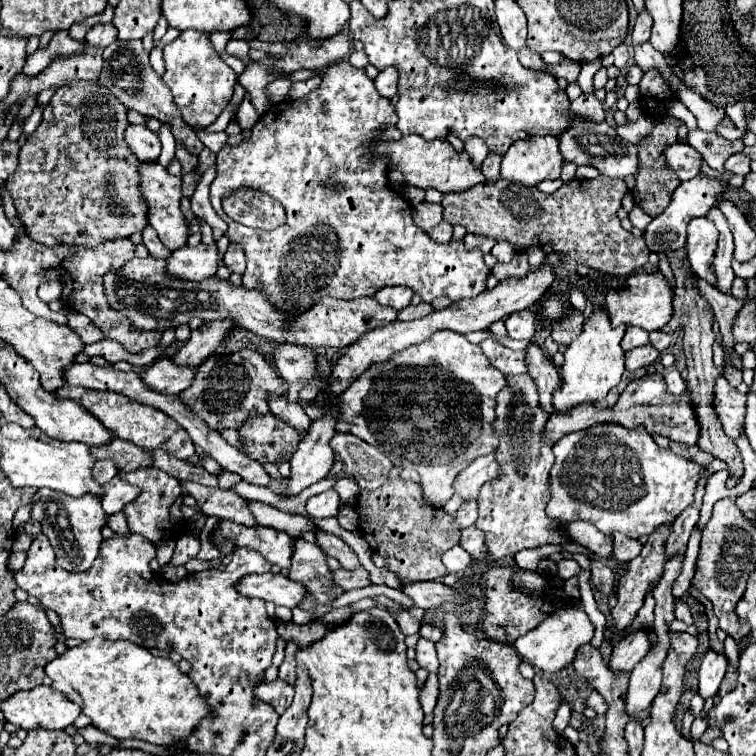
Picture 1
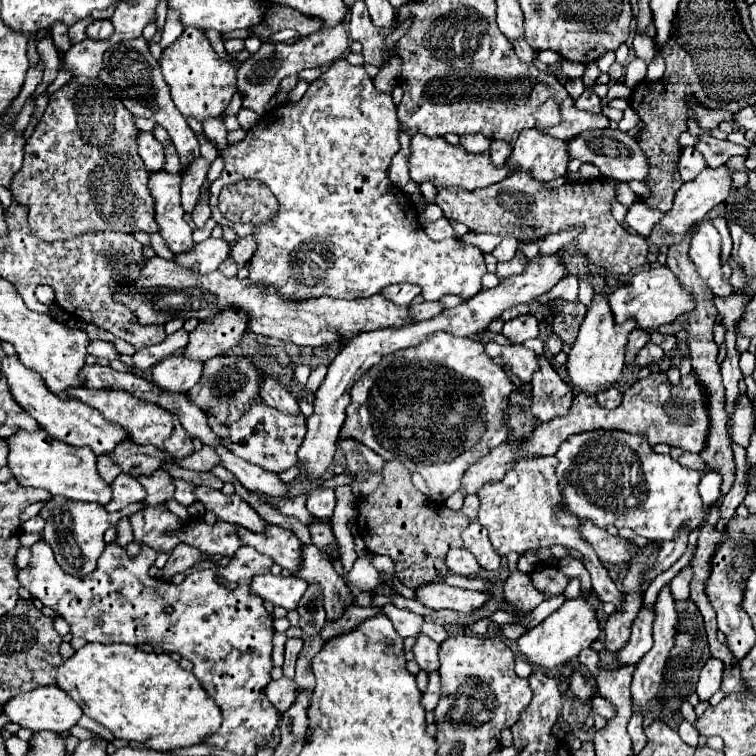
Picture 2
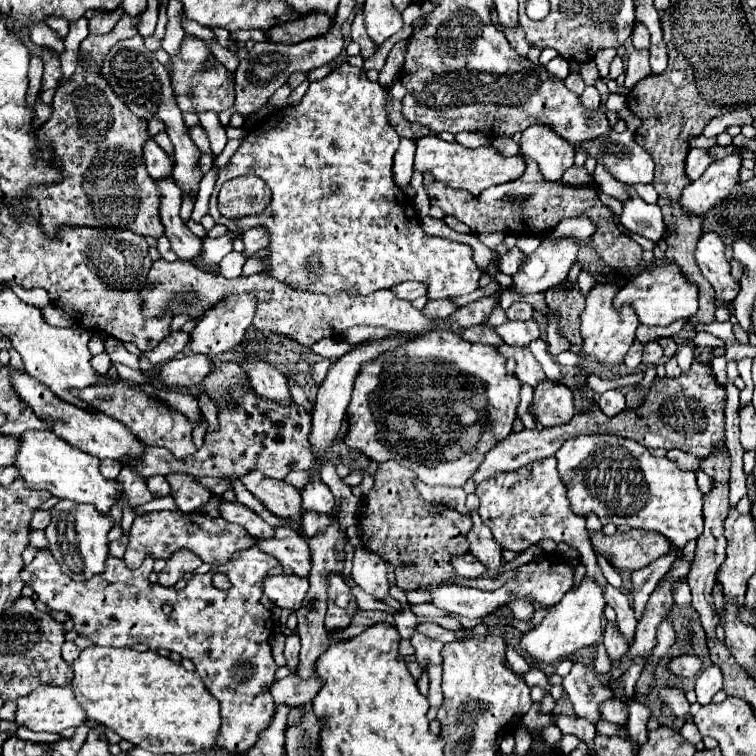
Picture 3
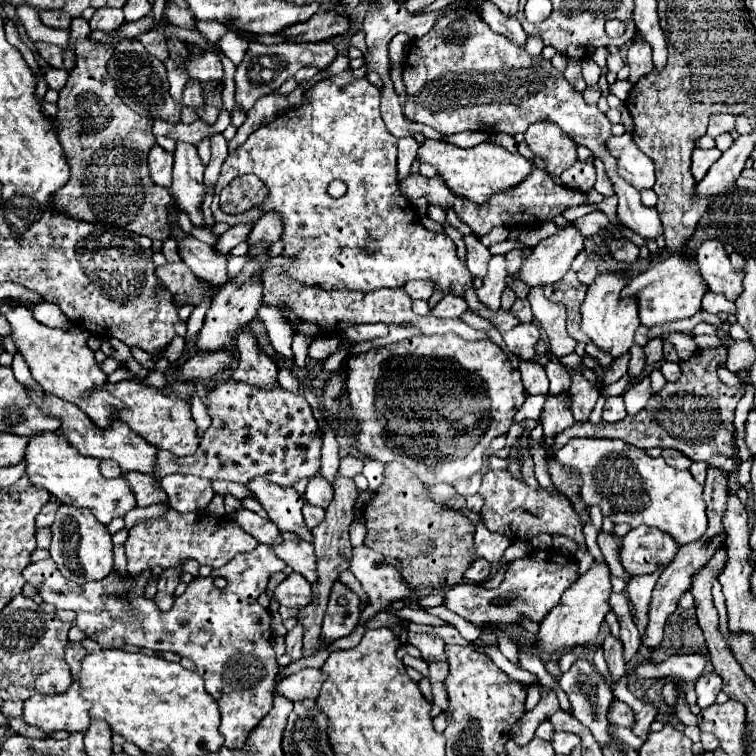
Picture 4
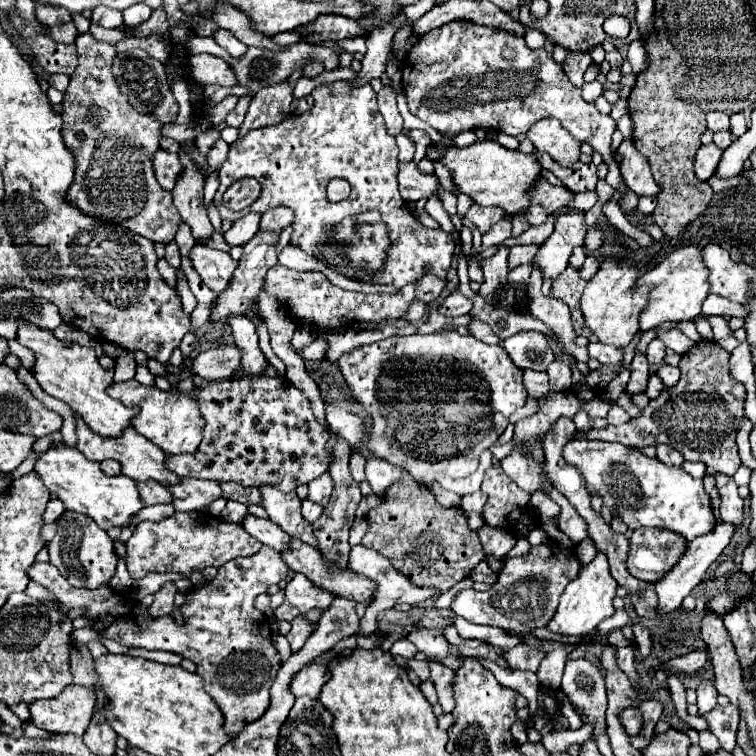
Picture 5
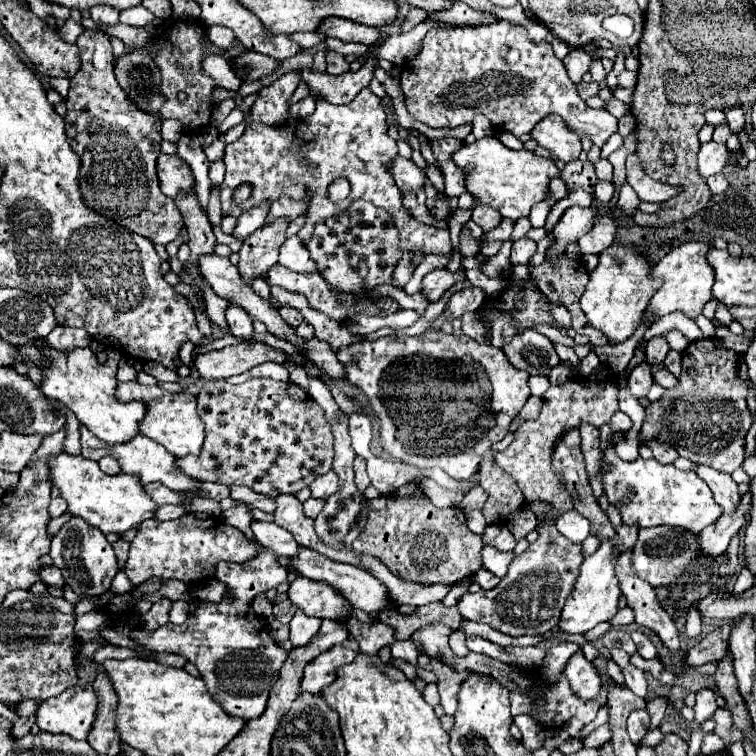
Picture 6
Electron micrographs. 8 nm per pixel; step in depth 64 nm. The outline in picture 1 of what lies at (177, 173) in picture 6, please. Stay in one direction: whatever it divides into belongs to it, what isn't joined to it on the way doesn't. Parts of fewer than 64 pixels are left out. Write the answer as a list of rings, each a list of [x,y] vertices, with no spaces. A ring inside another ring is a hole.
[[[128,124],[126,132],[124,132],[124,140],[126,140],[130,152],[134,152],[138,160],[142,160],[142,162],[158,160],[162,146],[160,146],[158,136],[148,126]]]

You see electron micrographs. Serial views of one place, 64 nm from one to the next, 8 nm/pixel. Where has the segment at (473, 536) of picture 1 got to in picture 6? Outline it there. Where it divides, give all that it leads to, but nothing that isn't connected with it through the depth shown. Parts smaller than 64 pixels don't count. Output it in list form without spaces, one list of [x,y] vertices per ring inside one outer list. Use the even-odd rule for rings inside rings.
[[[486,526],[482,540],[488,546],[496,546],[498,552],[510,552],[516,546],[516,540],[514,540],[512,532],[508,532],[506,526]]]

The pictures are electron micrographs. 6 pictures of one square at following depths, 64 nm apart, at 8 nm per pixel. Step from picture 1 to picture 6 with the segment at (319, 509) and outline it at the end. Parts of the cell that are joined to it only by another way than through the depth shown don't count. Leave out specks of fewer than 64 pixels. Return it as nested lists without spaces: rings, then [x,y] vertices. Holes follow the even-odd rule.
[[[330,470],[324,476],[318,476],[312,484],[310,484],[312,496],[318,500],[328,500],[336,490],[338,490],[338,476]]]

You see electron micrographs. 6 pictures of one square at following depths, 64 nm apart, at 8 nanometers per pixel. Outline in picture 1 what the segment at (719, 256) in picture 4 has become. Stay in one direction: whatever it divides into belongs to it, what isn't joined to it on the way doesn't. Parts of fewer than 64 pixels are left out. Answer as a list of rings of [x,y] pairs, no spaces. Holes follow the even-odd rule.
[[[692,218],[688,222],[688,262],[696,276],[708,280],[712,286],[716,284],[716,278],[710,272],[710,264],[714,260],[718,230],[706,220],[706,218]]]

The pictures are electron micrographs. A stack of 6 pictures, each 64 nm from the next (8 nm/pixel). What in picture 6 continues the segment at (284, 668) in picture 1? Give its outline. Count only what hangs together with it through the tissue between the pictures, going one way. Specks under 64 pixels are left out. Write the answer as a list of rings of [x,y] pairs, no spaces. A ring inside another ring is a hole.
[[[298,610],[290,622],[290,642],[294,644],[294,648],[304,646],[318,632],[318,628],[320,628],[318,618],[310,618]]]

